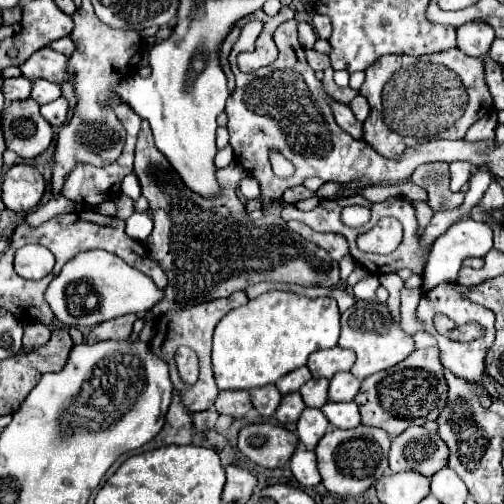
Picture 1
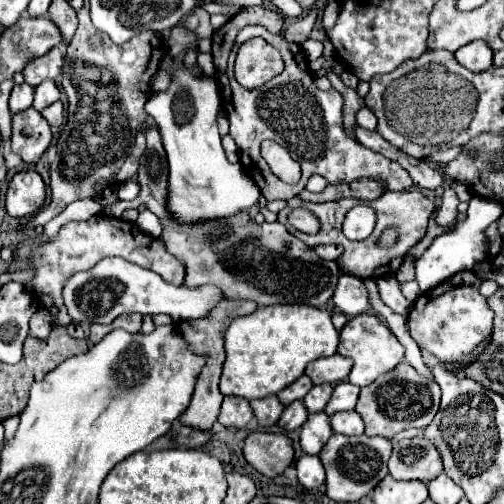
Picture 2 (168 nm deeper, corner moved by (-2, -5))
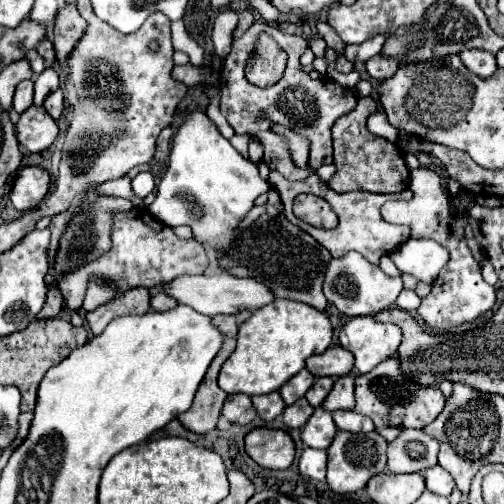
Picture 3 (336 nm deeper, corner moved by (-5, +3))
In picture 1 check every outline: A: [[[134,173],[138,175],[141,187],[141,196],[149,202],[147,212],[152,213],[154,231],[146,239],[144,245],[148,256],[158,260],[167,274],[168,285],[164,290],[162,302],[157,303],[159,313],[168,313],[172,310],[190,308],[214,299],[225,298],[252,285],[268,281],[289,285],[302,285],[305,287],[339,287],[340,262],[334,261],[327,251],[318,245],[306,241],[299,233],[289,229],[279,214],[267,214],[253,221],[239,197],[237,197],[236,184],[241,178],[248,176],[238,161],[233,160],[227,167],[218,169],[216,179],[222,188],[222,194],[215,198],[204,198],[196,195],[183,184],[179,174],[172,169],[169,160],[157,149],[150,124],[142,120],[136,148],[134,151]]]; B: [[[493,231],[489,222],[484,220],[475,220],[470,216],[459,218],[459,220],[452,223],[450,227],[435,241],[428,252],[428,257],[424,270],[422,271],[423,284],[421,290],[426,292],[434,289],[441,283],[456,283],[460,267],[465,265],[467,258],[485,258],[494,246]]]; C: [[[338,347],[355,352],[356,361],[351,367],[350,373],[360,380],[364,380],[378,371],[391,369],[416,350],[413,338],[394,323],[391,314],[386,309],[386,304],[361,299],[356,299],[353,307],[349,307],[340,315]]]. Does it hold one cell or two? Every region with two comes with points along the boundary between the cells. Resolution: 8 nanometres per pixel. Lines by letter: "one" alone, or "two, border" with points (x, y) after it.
A: one
B: one
C: one

